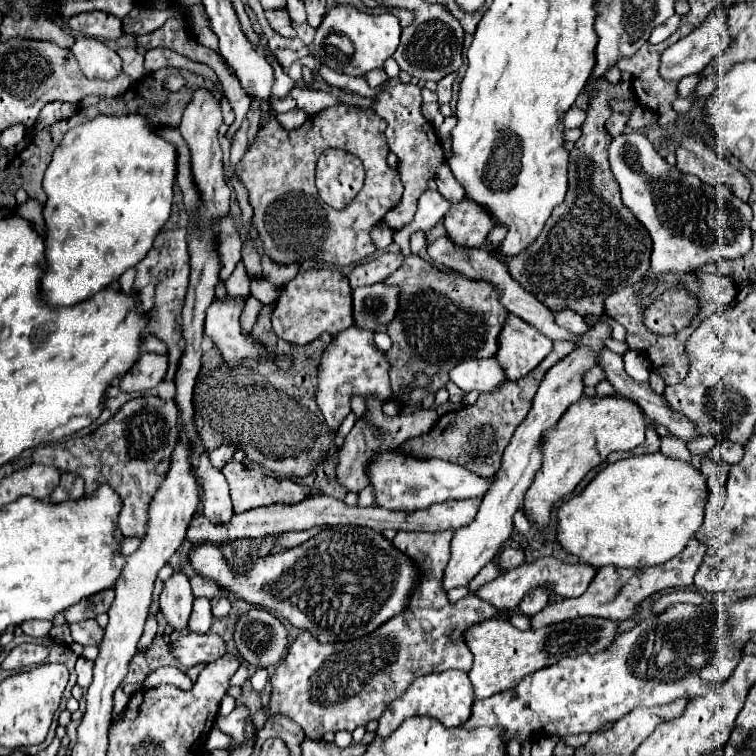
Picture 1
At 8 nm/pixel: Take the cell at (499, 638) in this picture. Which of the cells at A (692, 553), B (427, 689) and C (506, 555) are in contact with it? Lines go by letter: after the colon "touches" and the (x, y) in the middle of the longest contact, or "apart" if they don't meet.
A: touches (575, 618)
B: touches (471, 685)
C: apart

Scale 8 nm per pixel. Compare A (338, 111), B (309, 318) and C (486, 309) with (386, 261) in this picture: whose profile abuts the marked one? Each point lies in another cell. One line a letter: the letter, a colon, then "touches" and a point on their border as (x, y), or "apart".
A: touches (364, 260)
B: touches (349, 283)
C: touches (395, 270)

